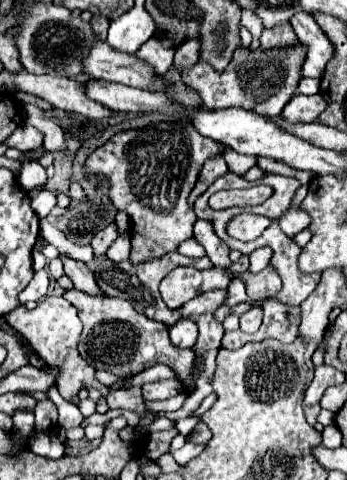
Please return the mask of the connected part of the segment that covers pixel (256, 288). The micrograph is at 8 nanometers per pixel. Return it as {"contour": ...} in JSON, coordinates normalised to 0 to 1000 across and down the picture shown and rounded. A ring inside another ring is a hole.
{"contour":[[[764,558],[758,567],[746,571],[695,571],[695,579],[706,583],[706,596],[712,596],[712,613],[729,629],[746,629],[746,625],[764,625],[769,617],[804,608],[810,600],[810,583],[798,575],[798,567],[787,567],[781,558]]]}

